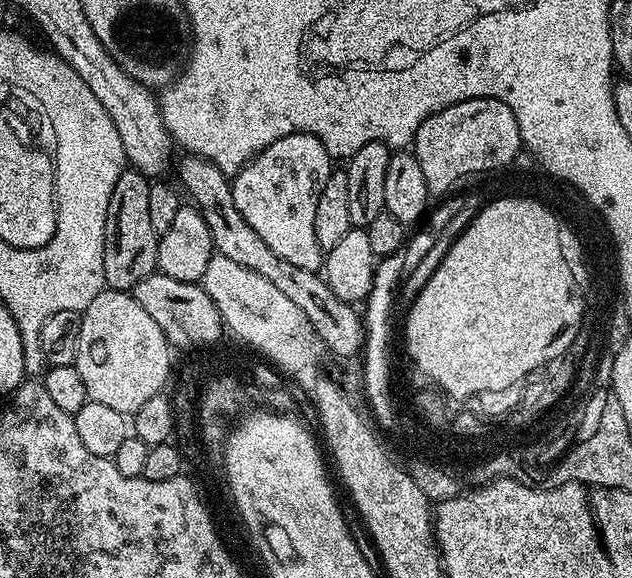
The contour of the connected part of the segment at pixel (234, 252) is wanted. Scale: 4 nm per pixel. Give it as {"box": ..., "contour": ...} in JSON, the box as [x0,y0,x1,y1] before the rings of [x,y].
{"box":[177,154,365,357],"contour":[[[183,154],[180,157],[177,160],[177,172],[179,168],[179,180],[184,188],[182,191],[192,196],[188,197],[205,218],[211,241],[215,243],[215,252],[237,262],[237,266],[253,270],[253,274],[261,274],[261,278],[268,280],[276,290],[281,290],[281,294],[286,294],[297,305],[297,310],[309,318],[327,352],[331,351],[335,356],[358,357],[364,351],[365,329],[364,317],[357,311],[356,305],[337,298],[319,272],[310,272],[301,266],[293,266],[293,262],[285,262],[281,254],[273,254],[273,250],[261,242],[257,230],[253,230],[253,226],[241,218],[241,210],[237,210],[237,202],[233,202],[231,180],[218,166],[200,156]]]}

